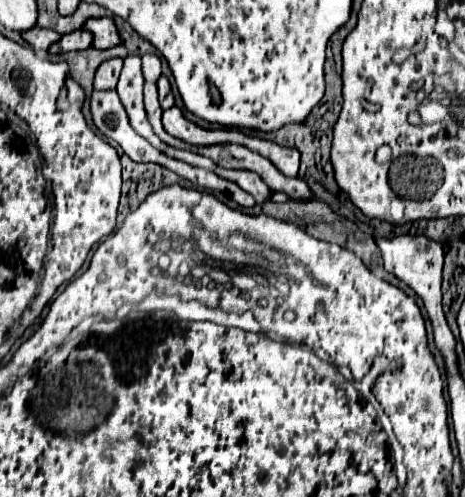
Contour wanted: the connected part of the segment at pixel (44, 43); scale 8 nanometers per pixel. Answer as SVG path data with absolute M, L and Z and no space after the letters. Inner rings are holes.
M32 27L28 31L22 31L22 39L26 43L30 43L34 49L48 49L52 43L56 43L60 39L60 35L54 29Z

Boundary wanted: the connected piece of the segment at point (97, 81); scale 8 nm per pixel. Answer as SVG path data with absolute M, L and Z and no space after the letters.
M108 59L102 63L102 67L96 69L94 77L94 89L114 89L118 83L118 75L122 69L122 59Z

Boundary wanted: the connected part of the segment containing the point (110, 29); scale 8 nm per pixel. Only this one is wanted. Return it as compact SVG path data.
M90 17L84 23L84 29L94 35L92 47L96 47L96 49L110 49L110 47L120 43L120 37L118 37L118 31L114 27L114 21L108 19L108 17L96 17L96 19Z

